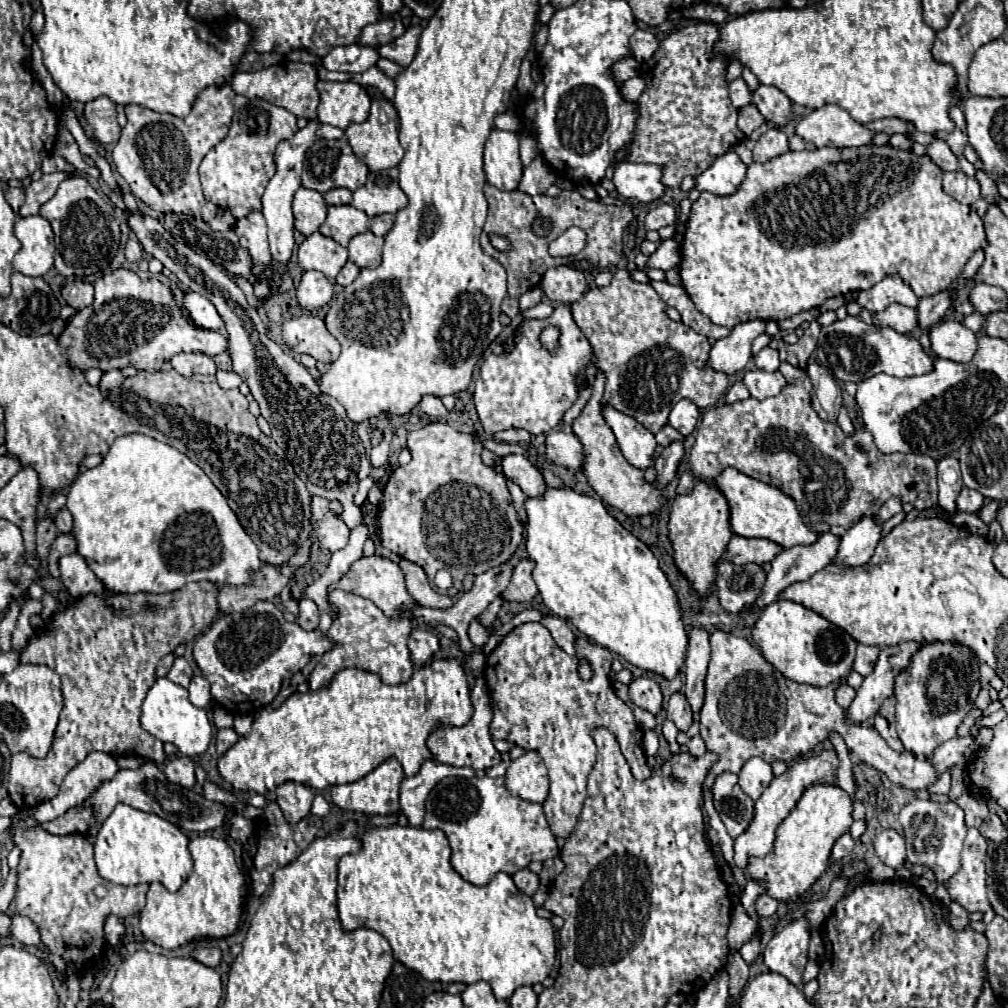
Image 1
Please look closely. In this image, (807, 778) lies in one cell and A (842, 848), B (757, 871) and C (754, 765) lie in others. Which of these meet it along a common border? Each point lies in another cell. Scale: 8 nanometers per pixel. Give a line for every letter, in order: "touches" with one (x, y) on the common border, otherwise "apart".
A: apart
B: touches (784, 819)
C: touches (765, 788)

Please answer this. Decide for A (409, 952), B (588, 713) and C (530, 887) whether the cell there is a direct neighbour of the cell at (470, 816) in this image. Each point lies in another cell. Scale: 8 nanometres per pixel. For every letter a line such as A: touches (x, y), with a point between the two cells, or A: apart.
A: touches (455, 869)
B: touches (547, 821)
C: touches (519, 869)

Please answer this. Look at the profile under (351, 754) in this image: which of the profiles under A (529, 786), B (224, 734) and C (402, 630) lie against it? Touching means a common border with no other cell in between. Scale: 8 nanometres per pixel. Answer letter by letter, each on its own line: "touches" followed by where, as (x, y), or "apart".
A: apart
B: touches (229, 748)
C: touches (367, 671)

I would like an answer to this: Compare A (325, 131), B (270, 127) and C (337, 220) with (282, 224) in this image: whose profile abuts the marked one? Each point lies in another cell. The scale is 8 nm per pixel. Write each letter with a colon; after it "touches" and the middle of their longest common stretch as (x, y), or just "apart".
A: touches (316, 131)
B: touches (274, 165)
C: apart

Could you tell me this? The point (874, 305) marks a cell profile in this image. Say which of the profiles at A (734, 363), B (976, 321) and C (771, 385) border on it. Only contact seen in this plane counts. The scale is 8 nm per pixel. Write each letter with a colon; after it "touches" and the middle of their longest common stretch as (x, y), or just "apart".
A: apart
B: apart
C: apart

